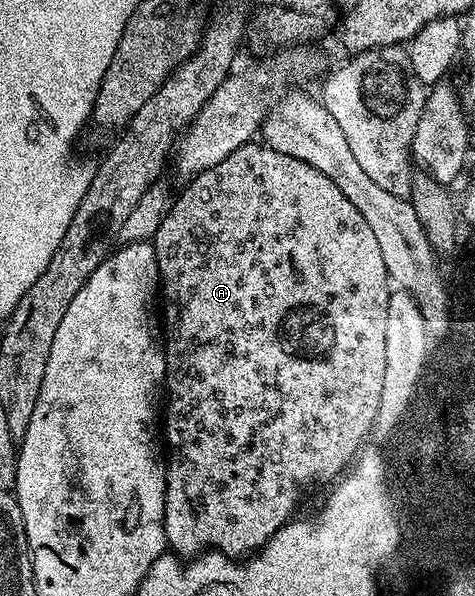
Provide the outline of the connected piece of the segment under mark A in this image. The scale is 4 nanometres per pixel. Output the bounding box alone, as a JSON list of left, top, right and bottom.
[152,143,392,559]

